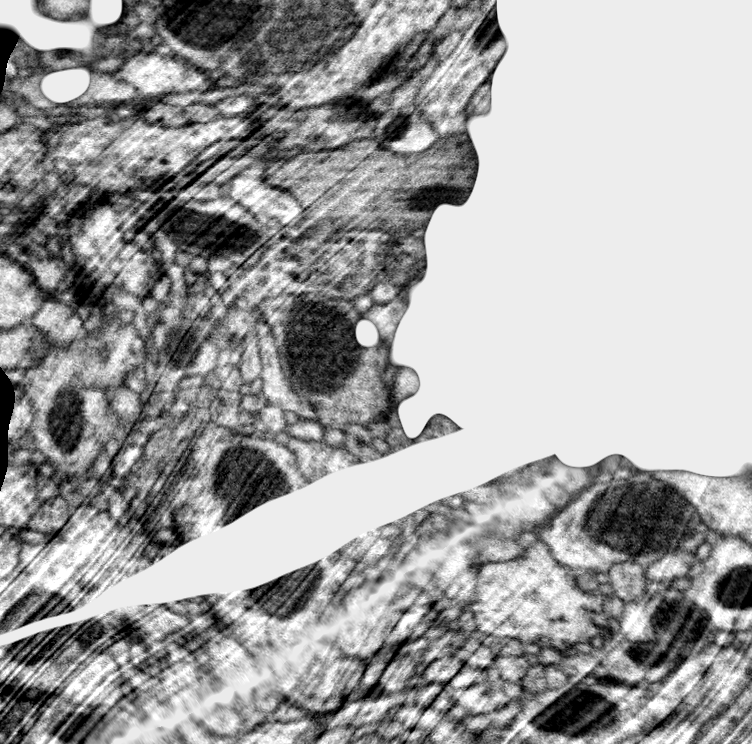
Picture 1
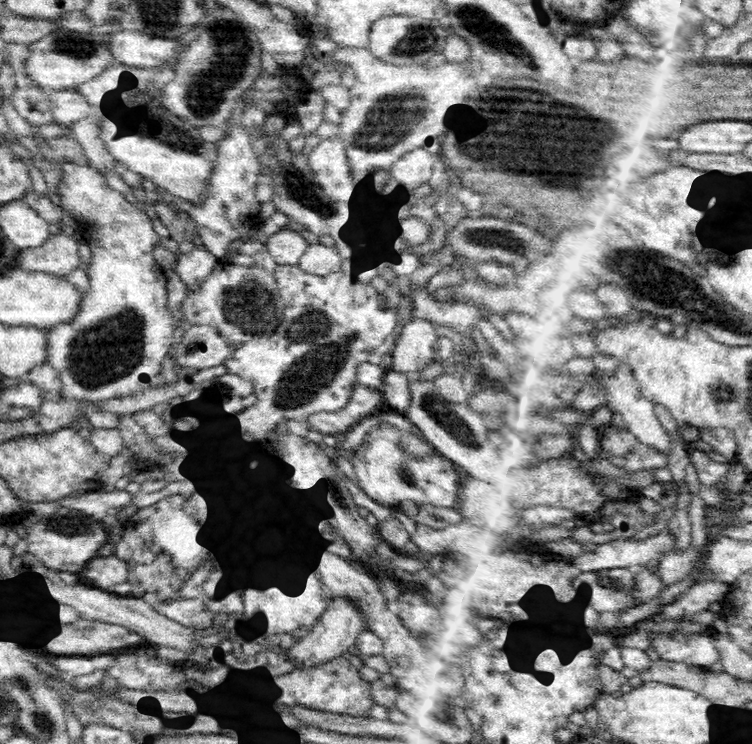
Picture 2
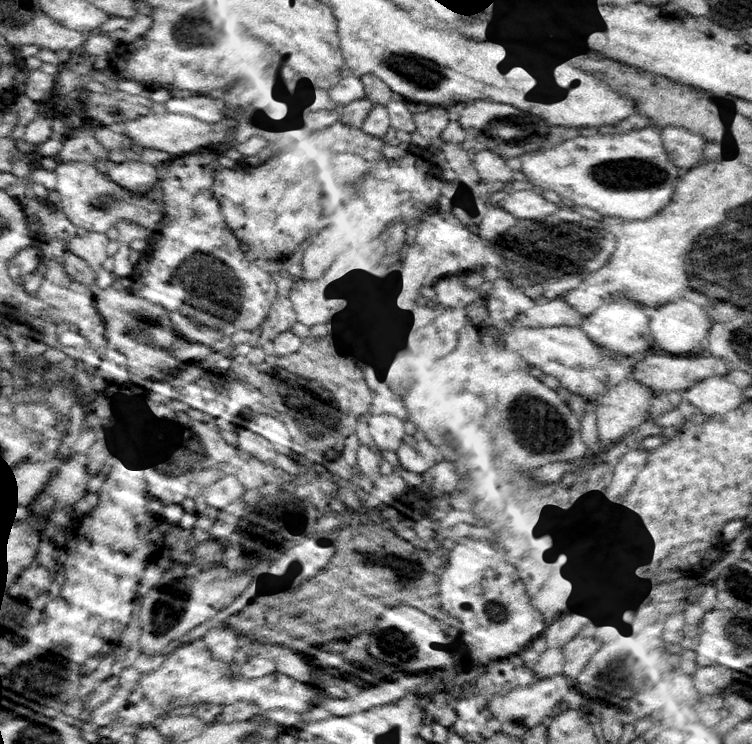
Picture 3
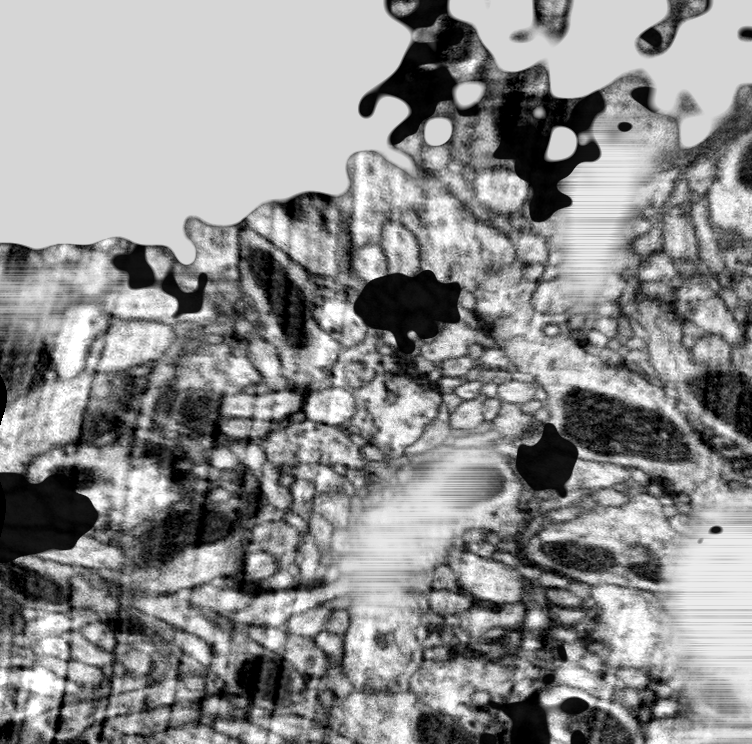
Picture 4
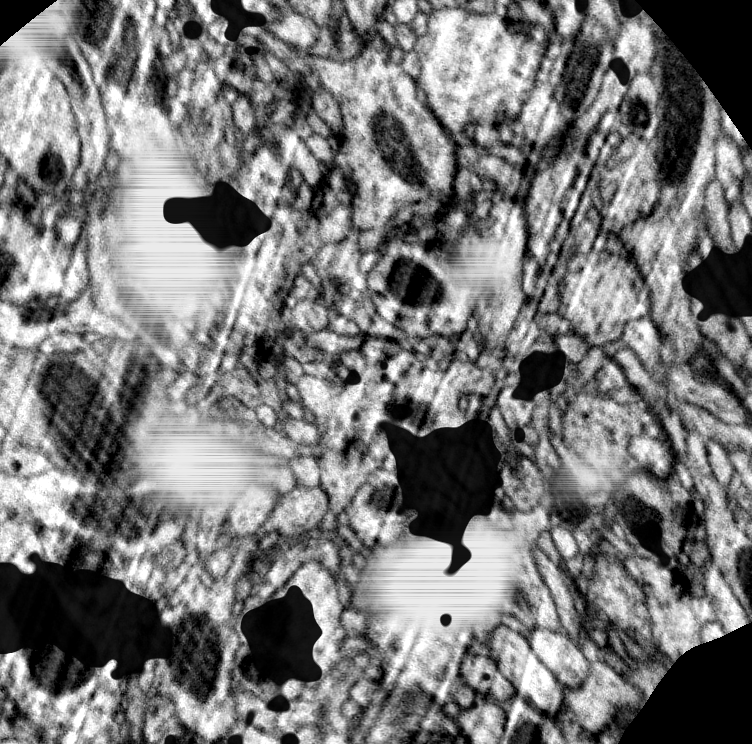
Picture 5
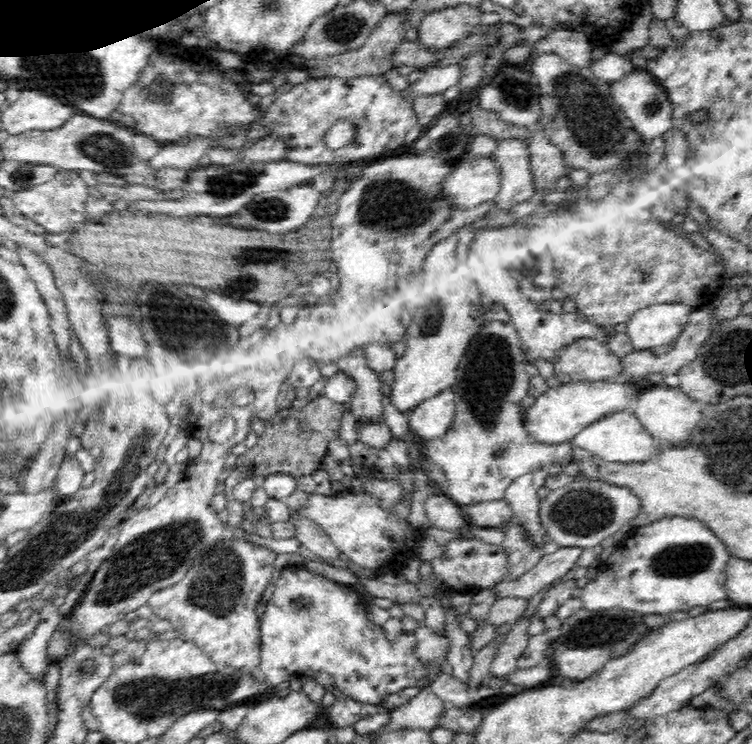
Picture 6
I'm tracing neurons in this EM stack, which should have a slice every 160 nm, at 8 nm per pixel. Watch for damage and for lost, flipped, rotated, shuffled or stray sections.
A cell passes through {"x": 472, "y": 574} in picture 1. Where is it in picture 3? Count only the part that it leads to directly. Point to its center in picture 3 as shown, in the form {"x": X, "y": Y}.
{"x": 317, "y": 256}

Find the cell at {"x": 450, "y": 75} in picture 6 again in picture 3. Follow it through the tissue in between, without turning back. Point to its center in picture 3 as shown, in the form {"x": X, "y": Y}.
{"x": 520, "y": 711}

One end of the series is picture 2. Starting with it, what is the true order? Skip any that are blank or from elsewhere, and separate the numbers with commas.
2, 5, 4, 6, 3, 1

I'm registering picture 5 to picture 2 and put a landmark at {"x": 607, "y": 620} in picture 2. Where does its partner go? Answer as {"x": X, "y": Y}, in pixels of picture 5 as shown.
{"x": 382, "y": 44}

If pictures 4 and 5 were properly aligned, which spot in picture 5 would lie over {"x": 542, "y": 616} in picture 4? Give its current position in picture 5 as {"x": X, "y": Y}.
{"x": 506, "y": 155}

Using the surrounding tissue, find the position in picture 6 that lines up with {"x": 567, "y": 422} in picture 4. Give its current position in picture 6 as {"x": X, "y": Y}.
{"x": 207, "y": 534}

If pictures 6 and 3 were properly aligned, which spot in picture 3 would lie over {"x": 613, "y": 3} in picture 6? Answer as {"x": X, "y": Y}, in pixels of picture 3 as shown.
{"x": 737, "y": 731}

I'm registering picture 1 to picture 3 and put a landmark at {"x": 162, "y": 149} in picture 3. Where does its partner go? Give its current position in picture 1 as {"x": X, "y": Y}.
{"x": 300, "y": 717}

